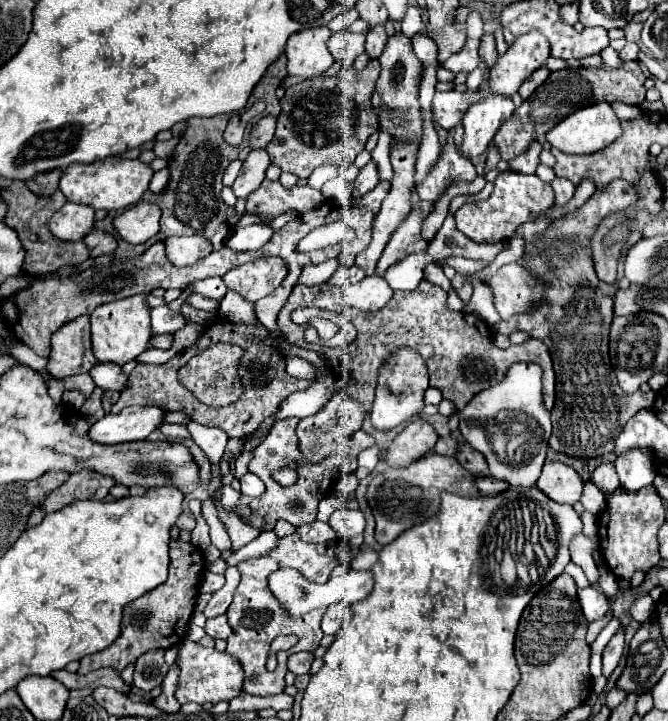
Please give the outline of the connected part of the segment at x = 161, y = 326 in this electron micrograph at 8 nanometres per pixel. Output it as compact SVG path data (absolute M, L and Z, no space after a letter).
M168 305L156 307L152 311L152 337L164 335L164 333L176 333L178 329L184 327L184 323L186 323L186 319L178 313L172 313L168 309Z

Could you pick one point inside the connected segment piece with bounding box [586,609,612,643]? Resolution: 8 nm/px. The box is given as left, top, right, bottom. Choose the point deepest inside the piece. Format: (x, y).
(595, 627)

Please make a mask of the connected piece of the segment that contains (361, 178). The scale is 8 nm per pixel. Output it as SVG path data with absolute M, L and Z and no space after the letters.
M368 161L362 169L360 169L360 175L350 183L350 191L354 197L362 197L364 193L372 191L378 183L378 165L374 161Z

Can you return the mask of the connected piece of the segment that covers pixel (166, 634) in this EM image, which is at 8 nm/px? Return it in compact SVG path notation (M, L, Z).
M174 539L170 543L170 559L172 561L170 561L168 581L158 585L154 591L148 591L146 595L142 595L134 603L126 605L120 637L110 647L102 649L98 653L86 655L80 661L78 673L84 675L84 673L90 673L90 671L102 669L102 667L110 667L110 669L122 673L142 653L146 653L154 647L170 649L184 639L186 625L192 619L194 603L198 599L198 585L200 585L200 577L204 571L204 561L202 561L202 551L198 547L194 547L192 543L174 541Z

